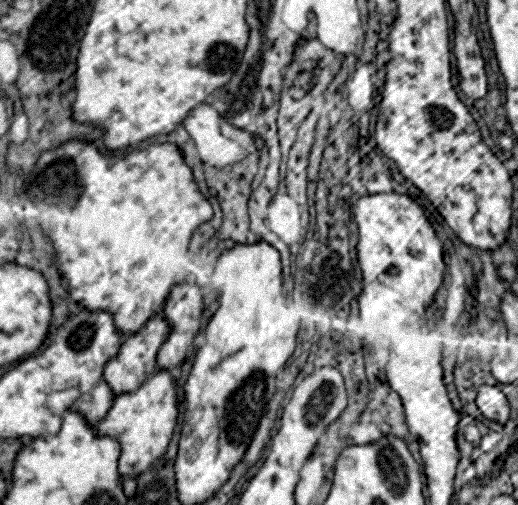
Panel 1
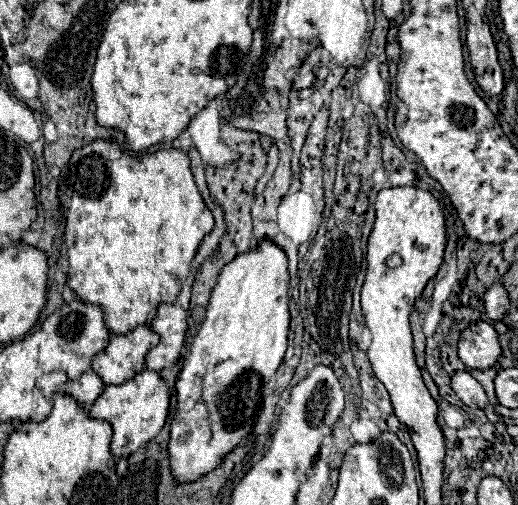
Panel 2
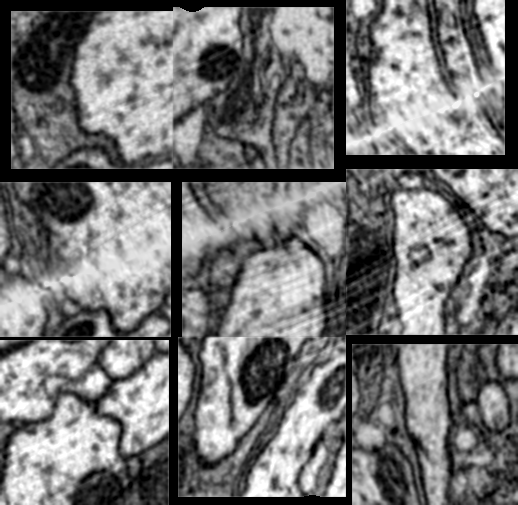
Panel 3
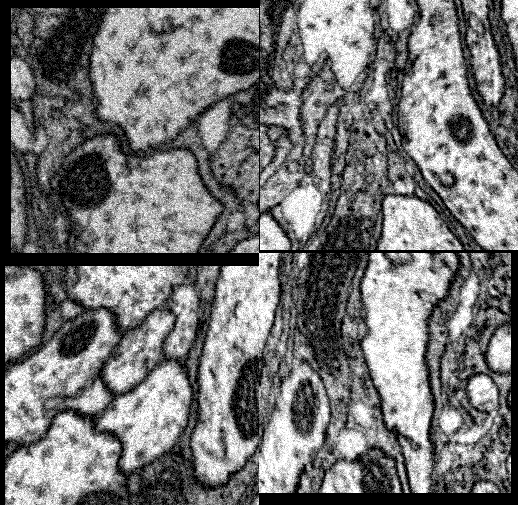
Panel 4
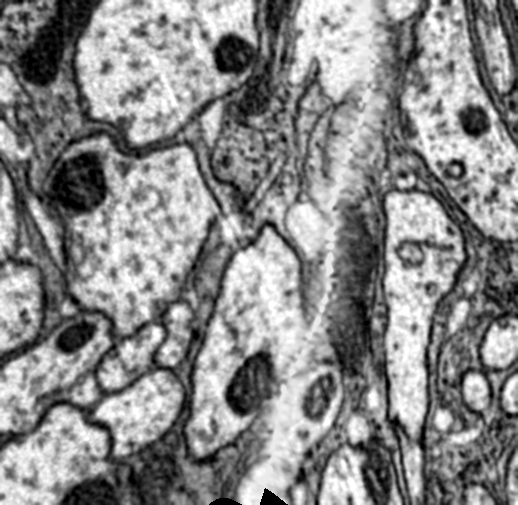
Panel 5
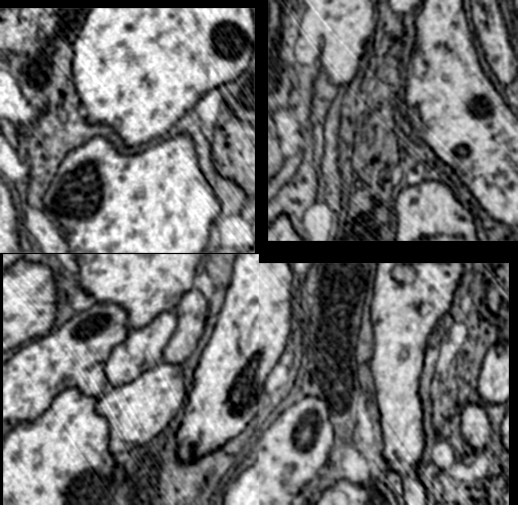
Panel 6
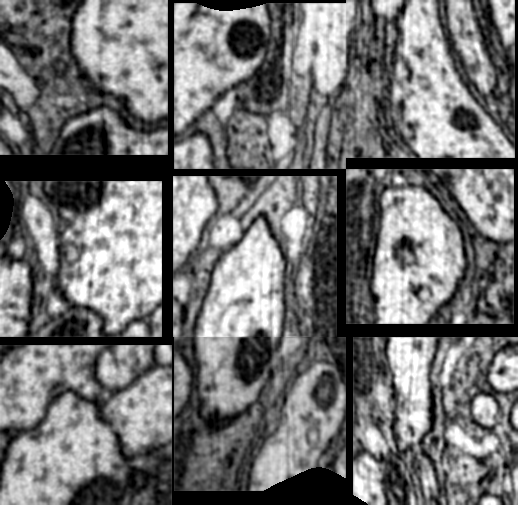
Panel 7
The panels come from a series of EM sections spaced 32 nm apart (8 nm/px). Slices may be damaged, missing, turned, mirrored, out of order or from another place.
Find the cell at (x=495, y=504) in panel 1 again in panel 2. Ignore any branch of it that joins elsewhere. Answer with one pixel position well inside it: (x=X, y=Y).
(x=493, y=497)

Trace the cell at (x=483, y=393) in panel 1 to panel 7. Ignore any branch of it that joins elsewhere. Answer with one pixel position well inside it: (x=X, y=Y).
(x=485, y=413)

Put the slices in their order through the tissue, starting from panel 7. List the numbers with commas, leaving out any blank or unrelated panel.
7, 6, 5, 4, 3, 2, 1

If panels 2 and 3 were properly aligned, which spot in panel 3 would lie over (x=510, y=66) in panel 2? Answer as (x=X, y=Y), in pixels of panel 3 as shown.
(x=486, y=66)

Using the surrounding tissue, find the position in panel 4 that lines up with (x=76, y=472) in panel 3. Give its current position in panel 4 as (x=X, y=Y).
(x=70, y=495)

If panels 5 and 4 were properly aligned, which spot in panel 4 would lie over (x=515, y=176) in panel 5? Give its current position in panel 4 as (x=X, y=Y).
(x=507, y=188)

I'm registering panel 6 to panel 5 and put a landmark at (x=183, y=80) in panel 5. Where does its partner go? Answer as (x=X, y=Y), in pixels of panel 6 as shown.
(x=177, y=70)

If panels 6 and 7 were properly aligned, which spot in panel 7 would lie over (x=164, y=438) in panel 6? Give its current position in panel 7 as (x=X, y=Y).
(x=183, y=419)

